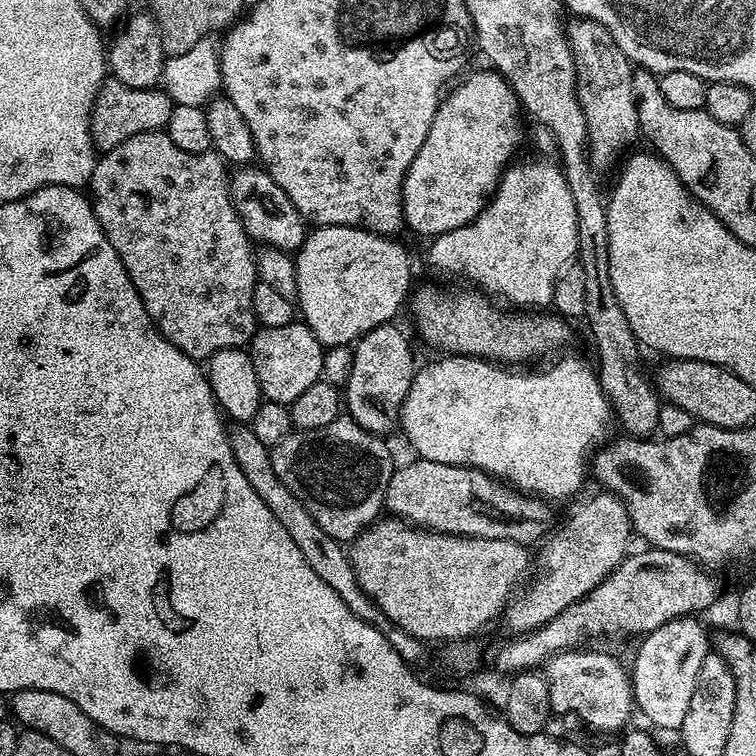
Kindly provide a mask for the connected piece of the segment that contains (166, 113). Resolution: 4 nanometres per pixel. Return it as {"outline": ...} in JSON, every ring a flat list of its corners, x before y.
{"outline":[[108,78,92,104,92,142,101,153,114,150,126,138,167,129,174,103,163,87,135,88]]}

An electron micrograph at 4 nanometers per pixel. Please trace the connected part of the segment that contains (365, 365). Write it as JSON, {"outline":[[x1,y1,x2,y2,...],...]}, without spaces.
{"outline":[[395,323,383,324,360,337,352,348,354,354,354,370,350,370,350,378,346,385,346,412,351,420,358,422,362,430,381,438,387,432,396,432,400,422,400,407,406,402,406,394,410,390,410,382,418,371,418,363,412,357,412,344,404,337,404,332,396,328]]}

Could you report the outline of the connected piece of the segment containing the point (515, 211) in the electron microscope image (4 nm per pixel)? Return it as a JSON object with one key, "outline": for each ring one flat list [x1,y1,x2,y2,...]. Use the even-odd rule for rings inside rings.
{"outline":[[524,160,521,164,517,162,509,163,504,173,500,176,500,181,492,194,487,206,466,226,458,226,458,230,450,230,446,234,435,237,428,248,428,264,436,272,445,272,448,276,461,276,464,280,469,280,469,285,475,286,479,291,489,297,497,298,501,296,505,300,505,305,511,306,516,310,544,310,551,305,552,295,554,294,554,282,558,274,567,264,573,263,578,256,578,214,574,210,574,198,570,198,570,186,566,186,566,178,559,165,548,160]]}

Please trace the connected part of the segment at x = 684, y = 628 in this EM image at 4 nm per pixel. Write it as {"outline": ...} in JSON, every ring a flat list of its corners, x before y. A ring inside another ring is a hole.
{"outline":[[690,615,657,623,639,641,636,661,630,664,632,699,639,715,641,712,653,729,665,728,675,733,686,722,686,710,690,710,690,698,694,698,694,682,698,682,702,658,710,651,710,636,708,640,707,630,696,620,699,619,695,615]]}

